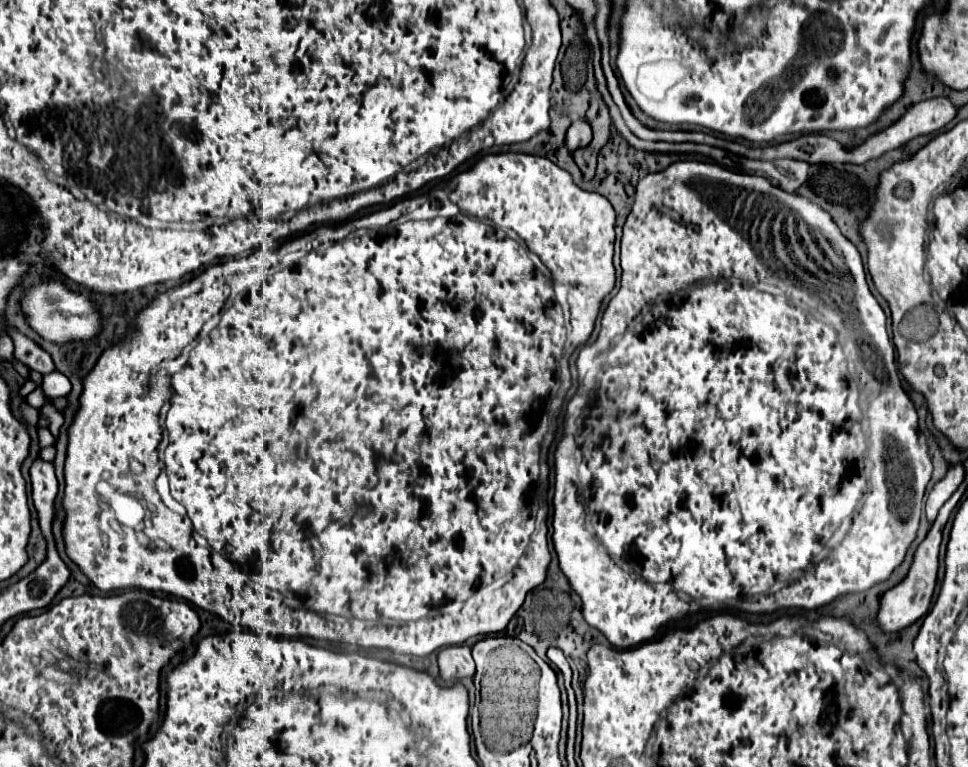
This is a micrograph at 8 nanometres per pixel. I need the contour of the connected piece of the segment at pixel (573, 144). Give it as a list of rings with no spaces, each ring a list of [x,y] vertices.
[[[578,119],[570,125],[570,129],[566,131],[566,139],[564,139],[564,145],[568,151],[576,151],[576,149],[582,149],[590,143],[590,137],[592,137],[592,131],[590,131],[590,125],[586,125],[586,121]]]

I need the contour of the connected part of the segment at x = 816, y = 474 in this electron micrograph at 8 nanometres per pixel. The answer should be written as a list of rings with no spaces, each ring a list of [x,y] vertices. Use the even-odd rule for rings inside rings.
[[[678,161],[666,167],[664,171],[650,173],[638,181],[636,199],[624,223],[620,265],[622,265],[620,291],[610,299],[604,311],[598,339],[584,346],[590,347],[586,355],[596,353],[596,361],[592,361],[590,357],[582,361],[600,363],[600,365],[592,365],[592,369],[588,369],[584,377],[580,377],[578,373],[578,381],[582,381],[582,387],[590,389],[588,405],[584,405],[582,409],[578,429],[576,427],[564,429],[564,437],[557,444],[554,453],[553,512],[558,513],[554,521],[554,549],[560,561],[560,571],[566,575],[572,591],[582,599],[582,613],[584,613],[586,623],[602,631],[604,637],[614,647],[628,649],[628,647],[654,639],[664,625],[672,621],[688,619],[692,613],[700,611],[700,603],[704,599],[710,599],[716,605],[720,603],[726,607],[736,607],[746,613],[770,615],[778,609],[810,611],[814,607],[828,605],[834,599],[844,597],[848,593],[864,593],[872,589],[874,585],[886,581],[892,575],[892,571],[904,561],[908,547],[916,539],[918,525],[920,525],[922,497],[924,497],[924,489],[932,477],[934,467],[932,467],[932,459],[928,453],[928,439],[918,429],[916,407],[900,383],[900,373],[898,373],[896,359],[894,359],[894,345],[890,343],[890,337],[886,333],[884,309],[880,307],[880,303],[868,289],[866,273],[864,273],[864,265],[862,265],[862,257],[858,249],[850,245],[850,241],[846,241],[846,237],[842,235],[842,231],[838,229],[830,213],[822,211],[818,205],[814,205],[806,197],[790,195],[778,189],[766,177],[732,173],[714,163]],[[698,277],[726,278],[718,279],[718,281],[708,281],[708,279],[698,281]],[[630,317],[638,317],[638,319],[634,321],[634,325],[628,327]],[[616,335],[620,335],[620,339],[616,343],[610,343],[610,337],[616,337]],[[870,349],[874,351],[872,355],[876,359],[876,367],[880,367],[876,369],[874,379],[878,379],[882,387],[874,387],[874,381],[870,377]],[[878,389],[882,389],[882,395],[884,395],[882,397],[882,443],[888,443],[886,447],[888,451],[886,453],[888,455],[888,503],[886,505],[884,501],[878,503],[874,497],[872,497],[872,503],[866,503],[870,495],[870,477],[874,471],[874,461],[870,459],[870,435],[872,435],[870,411],[872,411],[872,403],[876,407]],[[806,569],[810,571],[802,579],[790,581],[794,573],[806,571]],[[776,583],[788,583],[788,585],[776,593],[770,593],[770,589]],[[684,593],[692,601],[680,601]]]

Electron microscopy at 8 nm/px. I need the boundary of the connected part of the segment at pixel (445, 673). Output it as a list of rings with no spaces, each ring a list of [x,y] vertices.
[[[454,645],[442,649],[438,653],[438,669],[440,669],[440,679],[448,683],[474,677],[474,659],[470,655],[470,647]]]

